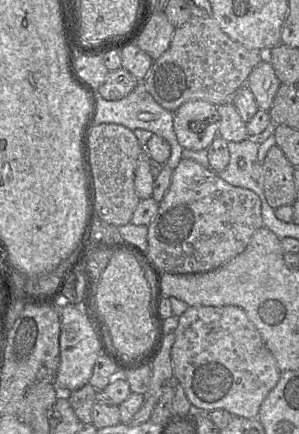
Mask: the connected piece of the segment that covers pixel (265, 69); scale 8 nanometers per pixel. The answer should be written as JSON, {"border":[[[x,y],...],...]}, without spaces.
{"border":[[[264,58],[253,68],[245,85],[253,92],[258,109],[269,111],[281,84],[272,64]]]}

